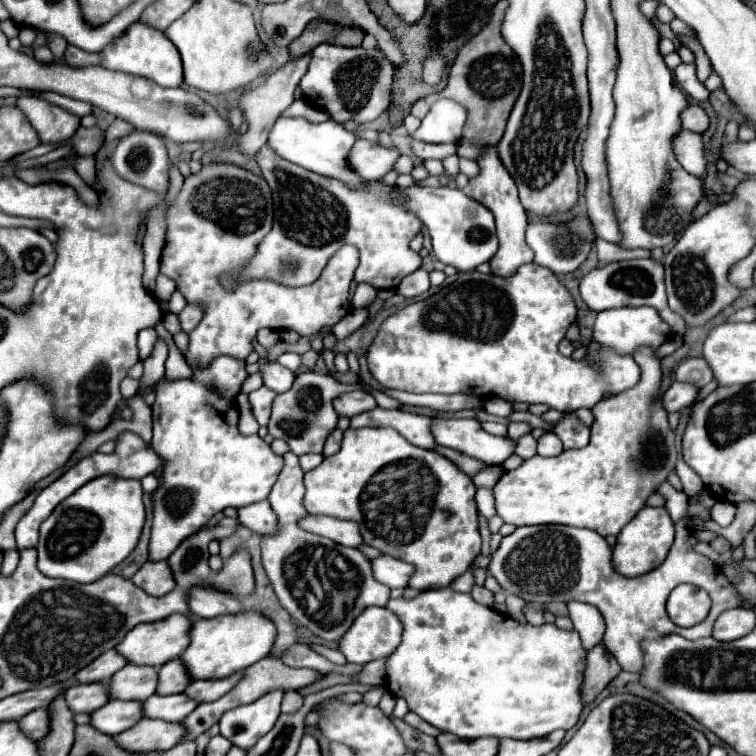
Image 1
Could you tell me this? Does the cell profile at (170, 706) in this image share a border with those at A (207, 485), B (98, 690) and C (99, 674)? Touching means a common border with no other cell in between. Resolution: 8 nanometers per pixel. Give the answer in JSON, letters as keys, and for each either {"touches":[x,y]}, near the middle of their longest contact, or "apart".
{"A":"apart","B":"apart","C":"apart"}

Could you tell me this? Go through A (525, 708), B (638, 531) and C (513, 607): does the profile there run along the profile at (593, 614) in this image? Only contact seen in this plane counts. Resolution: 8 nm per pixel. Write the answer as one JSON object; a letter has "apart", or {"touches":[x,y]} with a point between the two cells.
{"A":{"touches":[579,637]},"B":"apart","C":"apart"}

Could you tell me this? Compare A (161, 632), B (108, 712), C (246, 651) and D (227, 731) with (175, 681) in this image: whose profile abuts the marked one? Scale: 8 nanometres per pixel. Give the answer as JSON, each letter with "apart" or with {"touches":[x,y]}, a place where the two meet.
{"A":{"touches":[168,661]},"B":"apart","C":{"touches":[184,669]},"D":"apart"}

